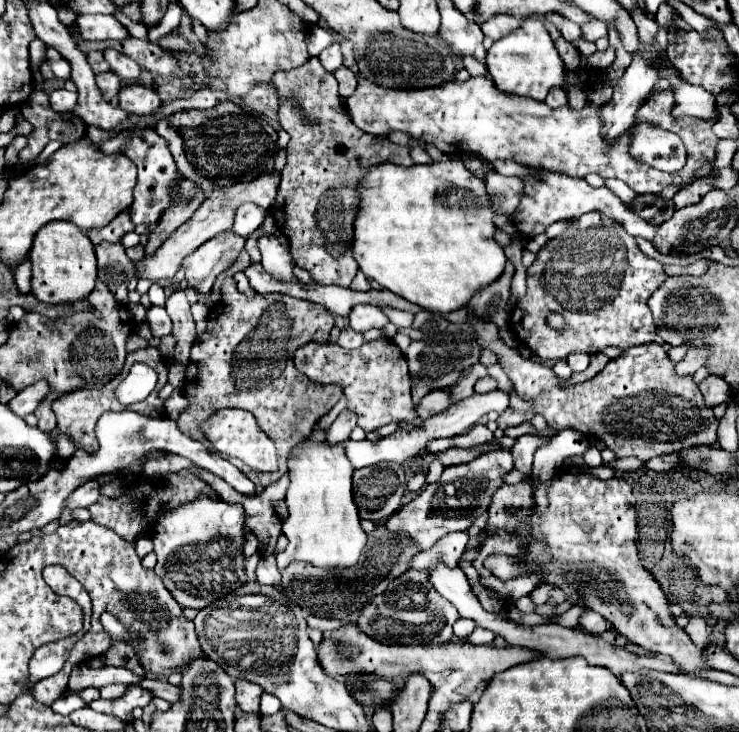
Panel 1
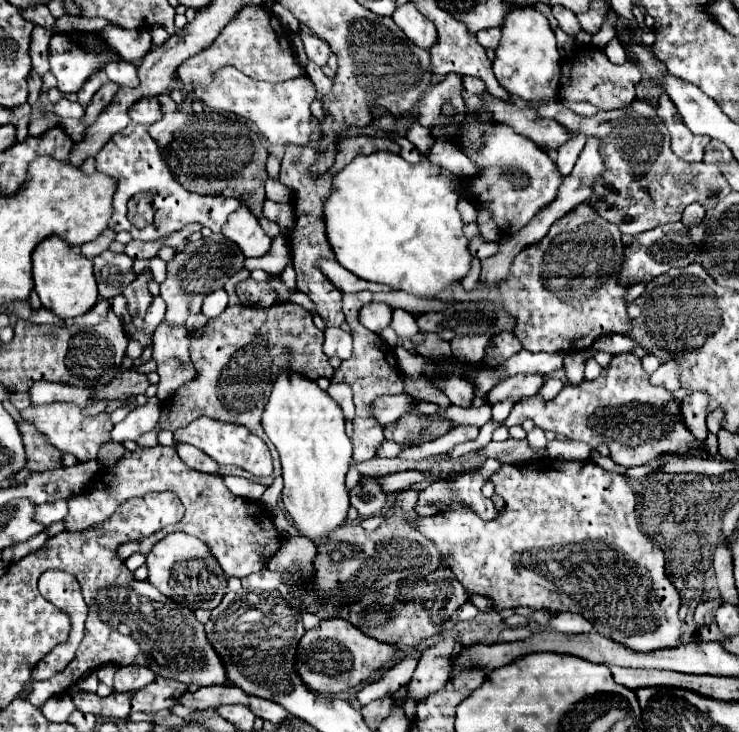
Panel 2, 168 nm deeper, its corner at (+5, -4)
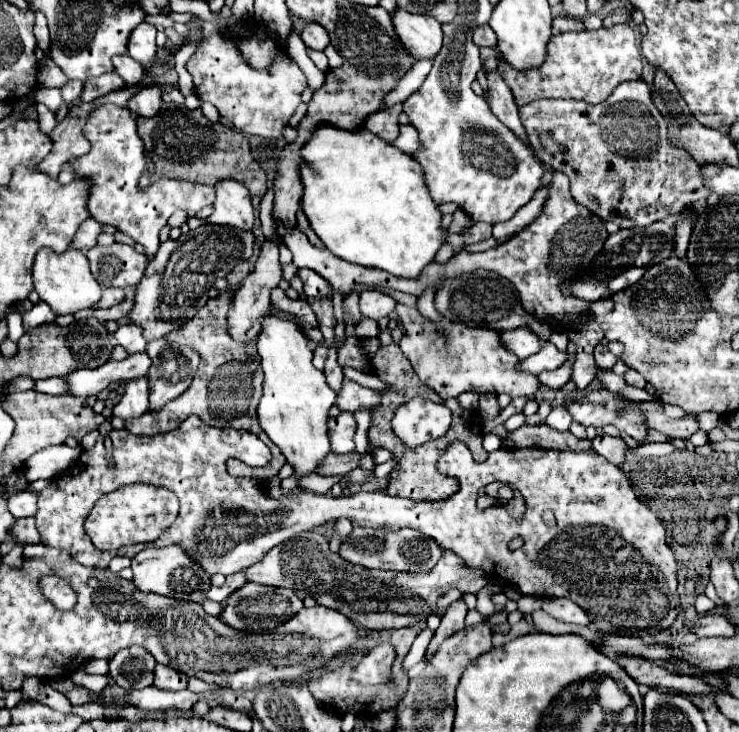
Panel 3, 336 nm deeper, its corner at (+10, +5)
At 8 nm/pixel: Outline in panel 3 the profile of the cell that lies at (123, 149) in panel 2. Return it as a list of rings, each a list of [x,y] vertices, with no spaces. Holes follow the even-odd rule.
[[[104,104],[98,106],[84,124],[84,136],[92,144],[90,152],[80,158],[68,160],[74,178],[86,178],[90,182],[88,192],[88,212],[100,224],[110,224],[120,232],[128,234],[140,242],[148,256],[154,256],[160,246],[160,230],[166,226],[174,210],[200,212],[202,208],[214,204],[214,186],[182,182],[162,178],[148,186],[148,190],[138,188],[138,178],[146,170],[144,148],[136,132],[136,120],[124,106]]]

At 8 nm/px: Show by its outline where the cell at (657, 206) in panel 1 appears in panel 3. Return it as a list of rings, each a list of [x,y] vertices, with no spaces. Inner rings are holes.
[[[642,80],[620,84],[606,102],[596,106],[580,100],[534,100],[520,108],[520,120],[536,156],[540,156],[546,166],[570,178],[574,200],[592,210],[598,218],[616,222],[620,228],[648,226],[676,216],[684,206],[706,200],[710,194],[694,158],[686,150],[672,146],[672,142],[668,148],[668,122],[656,110],[650,88]]]

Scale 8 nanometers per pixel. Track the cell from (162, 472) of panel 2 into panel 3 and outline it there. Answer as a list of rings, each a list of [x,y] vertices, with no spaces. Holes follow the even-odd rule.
[[[190,416],[190,418],[188,418],[188,420],[184,420],[184,422],[182,422],[182,424],[180,424],[180,426],[178,426],[178,428],[174,428],[174,430],[170,430],[170,432],[166,432],[166,434],[156,434],[156,436],[134,436],[134,434],[130,434],[130,432],[128,432],[128,430],[124,430],[124,428],[122,428],[122,430],[112,430],[112,432],[110,432],[110,434],[108,434],[108,436],[110,436],[110,440],[112,440],[112,442],[114,442],[114,446],[112,446],[112,448],[114,448],[114,464],[116,464],[116,466],[114,466],[114,468],[110,468],[110,466],[108,466],[108,464],[106,464],[106,458],[104,458],[104,456],[106,456],[106,450],[104,450],[104,448],[106,448],[106,446],[104,446],[104,438],[102,438],[102,436],[100,436],[100,438],[98,438],[98,442],[96,442],[96,444],[94,444],[94,446],[92,446],[92,448],[90,448],[90,450],[84,450],[84,452],[82,452],[82,454],[80,454],[80,458],[78,458],[78,462],[76,462],[76,464],[72,464],[72,466],[70,466],[70,470],[66,470],[66,472],[62,472],[62,474],[60,474],[60,476],[58,476],[58,478],[52,478],[52,482],[50,482],[50,484],[48,484],[48,486],[46,486],[46,488],[44,488],[44,490],[42,490],[42,492],[38,492],[38,512],[36,512],[36,528],[38,528],[38,532],[40,532],[40,542],[42,542],[42,544],[46,544],[46,546],[54,546],[54,548],[62,548],[62,550],[66,550],[66,552],[70,552],[70,554],[72,554],[72,558],[74,558],[74,560],[76,560],[76,562],[80,562],[80,564],[82,564],[82,566],[90,566],[90,568],[106,568],[106,566],[108,566],[108,562],[110,562],[110,558],[114,558],[114,557],[115,557],[115,556],[116,556],[116,552],[117,552],[117,551],[122,551],[122,552],[124,552],[124,553],[128,553],[128,554],[124,554],[124,556],[131,556],[131,557],[133,557],[133,556],[135,556],[135,555],[136,555],[136,554],[138,554],[138,552],[140,552],[140,551],[141,551],[141,550],[143,550],[143,549],[144,549],[144,548],[148,548],[148,547],[151,547],[151,546],[154,546],[154,548],[164,548],[164,546],[170,546],[170,544],[178,544],[178,546],[180,546],[180,548],[182,548],[182,550],[184,550],[184,552],[186,552],[186,554],[188,554],[188,556],[190,556],[190,558],[192,558],[192,560],[194,560],[194,562],[196,562],[196,564],[198,564],[198,566],[202,566],[202,568],[204,568],[204,570],[206,570],[206,572],[208,572],[208,574],[224,574],[224,576],[228,576],[228,574],[234,574],[234,572],[238,572],[238,570],[242,570],[242,568],[248,568],[248,566],[252,566],[252,564],[256,564],[256,562],[260,562],[260,560],[262,560],[262,556],[266,556],[266,554],[268,554],[268,552],[270,552],[270,550],[272,550],[272,548],[274,548],[274,546],[278,546],[278,544],[282,544],[282,542],[284,542],[284,540],[290,540],[290,538],[292,538],[292,536],[296,536],[296,534],[300,534],[300,532],[306,532],[306,530],[314,530],[314,528],[316,528],[316,526],[322,526],[322,524],[326,524],[326,522],[336,522],[336,520],[338,520],[338,518],[348,518],[348,520],[350,520],[350,522],[352,522],[352,524],[354,524],[354,526],[362,526],[362,528],[376,528],[376,530],[400,530],[400,528],[412,528],[412,530],[418,530],[418,532],[422,532],[422,534],[426,534],[426,536],[430,536],[430,538],[434,538],[434,540],[436,540],[436,542],[438,542],[438,544],[440,544],[440,546],[442,546],[442,548],[446,548],[446,550],[452,550],[452,552],[454,552],[454,554],[458,554],[458,556],[460,556],[460,558],[462,558],[462,560],[464,560],[464,564],[466,564],[466,566],[472,566],[472,568],[482,568],[482,570],[484,570],[484,572],[488,572],[488,574],[490,574],[490,576],[494,576],[494,578],[500,578],[500,580],[504,580],[504,582],[508,582],[508,584],[514,584],[514,586],[516,586],[516,588],[520,588],[520,592],[522,592],[522,594],[530,594],[530,596],[536,596],[536,598],[552,598],[552,596],[556,596],[556,598],[568,598],[568,600],[572,600],[572,602],[576,602],[576,604],[578,604],[578,606],[582,606],[582,608],[584,608],[584,610],[586,610],[586,614],[588,614],[588,618],[590,618],[590,622],[594,622],[594,624],[596,624],[596,626],[598,626],[598,630],[600,630],[600,632],[602,632],[602,634],[632,634],[632,636],[650,636],[650,634],[656,634],[656,632],[660,632],[660,630],[666,630],[666,628],[668,628],[668,626],[670,626],[670,624],[672,624],[672,622],[674,622],[674,618],[676,618],[676,616],[678,616],[678,608],[680,608],[680,602],[678,602],[678,592],[676,592],[676,584],[678,584],[678,582],[676,582],[676,560],[674,560],[674,554],[672,554],[672,550],[670,550],[670,546],[668,546],[668,544],[666,544],[666,532],[664,532],[664,526],[662,526],[662,522],[660,522],[660,520],[658,520],[658,518],[656,518],[656,516],[654,516],[654,512],[652,512],[652,510],[650,510],[650,508],[648,508],[648,506],[644,506],[644,504],[642,504],[642,502],[640,502],[640,500],[638,500],[638,498],[636,498],[636,494],[634,494],[634,490],[632,490],[632,486],[630,486],[630,480],[628,480],[628,478],[626,478],[626,476],[624,476],[624,474],[622,474],[622,470],[620,470],[620,468],[618,468],[618,466],[614,466],[614,468],[610,468],[610,466],[612,466],[612,464],[610,464],[610,462],[608,462],[608,460],[606,460],[606,458],[602,458],[602,456],[600,456],[600,454],[596,454],[596,452],[570,452],[570,450],[568,450],[568,452],[560,452],[560,450],[544,450],[544,448],[520,448],[520,450],[508,450],[508,448],[500,448],[500,450],[496,450],[496,452],[492,452],[492,454],[490,454],[490,456],[488,456],[488,460],[486,460],[486,462],[482,462],[482,464],[478,464],[478,462],[476,462],[476,460],[474,460],[474,458],[472,458],[472,454],[470,454],[470,450],[468,450],[468,446],[466,446],[466,444],[464,444],[464,442],[460,442],[460,440],[456,440],[456,442],[450,442],[450,444],[448,444],[448,448],[446,448],[446,450],[444,450],[444,454],[442,454],[442,456],[440,456],[440,458],[438,458],[438,464],[436,464],[436,466],[437,466],[437,467],[438,467],[438,470],[439,470],[439,471],[440,471],[440,472],[441,472],[441,473],[442,473],[442,474],[444,474],[444,475],[447,475],[447,476],[452,476],[452,477],[454,477],[454,478],[456,478],[456,480],[458,480],[458,484],[460,484],[460,490],[458,490],[458,492],[456,492],[456,494],[454,494],[454,496],[450,496],[450,498],[446,498],[446,500],[442,500],[442,502],[412,502],[412,500],[408,500],[408,498],[398,498],[398,496],[396,496],[396,498],[394,498],[394,496],[388,496],[388,494],[382,494],[382,492],[358,492],[358,494],[352,494],[352,496],[340,496],[340,498],[334,498],[334,496],[330,496],[330,494],[312,494],[312,492],[298,492],[298,494],[284,494],[284,496],[280,496],[280,498],[278,498],[278,500],[276,500],[276,498],[270,498],[270,496],[268,496],[268,494],[264,494],[264,492],[262,492],[262,488],[260,488],[260,480],[256,480],[256,478],[232,478],[232,476],[230,476],[230,474],[228,474],[228,472],[226,472],[226,460],[228,460],[228,458],[238,458],[238,460],[242,460],[242,462],[246,462],[246,464],[248,464],[248,466],[260,466],[260,464],[262,464],[262,466],[264,466],[264,464],[268,464],[268,462],[270,462],[270,448],[268,448],[268,446],[266,446],[266,444],[264,444],[264,442],[262,442],[262,440],[260,440],[260,438],[258,438],[258,436],[256,436],[256,434],[250,434],[250,432],[242,432],[242,430],[234,430],[234,428],[212,428],[212,426],[206,426],[206,424],[204,424],[204,422],[202,422],[202,420],[200,420],[200,418],[198,418],[198,416]],[[134,482],[144,482],[144,484],[152,484],[152,486],[170,486],[170,490],[172,490],[172,492],[174,492],[174,494],[176,494],[176,496],[178,496],[178,502],[180,502],[180,514],[178,514],[178,518],[176,518],[176,522],[174,522],[174,524],[172,524],[172,526],[170,526],[170,528],[168,528],[168,530],[164,530],[164,532],[162,532],[162,536],[160,536],[160,538],[158,538],[158,540],[154,540],[154,542],[151,542],[151,543],[145,543],[145,544],[143,544],[143,543],[140,543],[140,544],[135,544],[135,545],[130,545],[130,546],[123,546],[123,547],[120,547],[120,548],[119,548],[119,549],[118,549],[118,550],[116,550],[116,551],[110,551],[110,552],[107,552],[107,551],[102,551],[102,550],[98,550],[98,548],[92,548],[92,542],[90,542],[90,538],[88,538],[88,536],[86,536],[86,534],[84,534],[84,520],[86,520],[86,518],[88,518],[88,510],[92,510],[92,508],[94,508],[94,504],[96,504],[96,502],[98,502],[98,500],[100,500],[100,496],[102,496],[102,494],[106,494],[106,492],[112,492],[112,490],[116,490],[116,488],[120,488],[120,486],[130,486],[130,484],[134,484]],[[490,482],[504,482],[504,484],[512,484],[512,486],[516,486],[516,488],[518,488],[518,490],[520,490],[520,492],[522,492],[522,496],[524,496],[524,498],[526,498],[526,514],[524,514],[524,518],[522,518],[522,520],[518,520],[518,522],[516,522],[516,520],[512,520],[512,518],[510,518],[510,516],[508,516],[508,512],[506,512],[506,508],[504,508],[504,506],[494,506],[494,508],[486,508],[486,510],[478,510],[478,508],[476,508],[476,498],[478,498],[478,490],[480,490],[480,488],[484,488],[484,486],[486,486],[486,484],[490,484]],[[546,508],[550,508],[550,510],[554,510],[554,514],[556,514],[556,520],[558,520],[558,524],[556,524],[556,526],[554,526],[554,528],[548,528],[548,526],[546,526],[546,524],[544,524],[544,522],[542,522],[542,512],[544,512],[544,510],[546,510]],[[512,536],[522,536],[522,538],[524,538],[524,546],[522,546],[522,548],[518,548],[518,550],[514,550],[514,552],[512,552],[512,550],[508,550],[508,542],[510,542],[510,540],[512,540]]]

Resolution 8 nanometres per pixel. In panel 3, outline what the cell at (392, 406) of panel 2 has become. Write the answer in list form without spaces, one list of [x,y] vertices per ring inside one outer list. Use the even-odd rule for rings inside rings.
[[[348,378],[342,382],[342,390],[336,398],[340,412],[356,412],[358,408],[376,408],[380,404],[380,392],[364,388]]]

